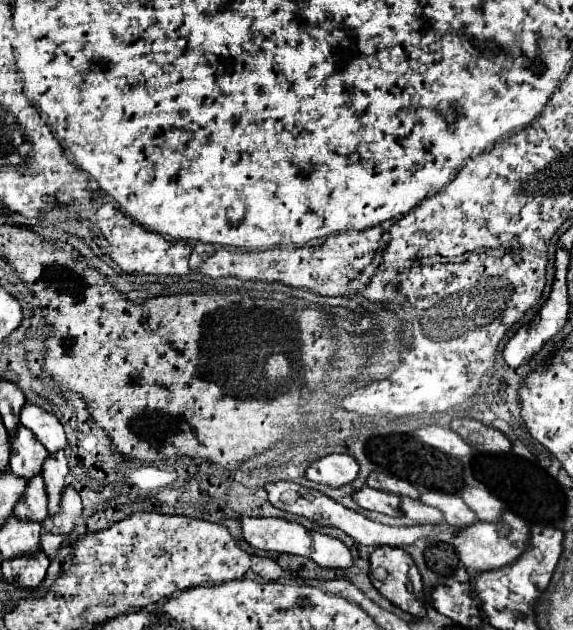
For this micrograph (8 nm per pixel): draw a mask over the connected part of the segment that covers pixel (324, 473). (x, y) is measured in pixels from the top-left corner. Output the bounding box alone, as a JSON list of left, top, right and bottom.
[306,453,358,487]

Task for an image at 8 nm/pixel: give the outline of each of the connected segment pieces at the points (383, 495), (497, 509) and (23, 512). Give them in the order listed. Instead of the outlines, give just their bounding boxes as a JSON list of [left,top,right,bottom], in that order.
[[354,487,402,517],[460,485,504,523],[14,475,48,523]]

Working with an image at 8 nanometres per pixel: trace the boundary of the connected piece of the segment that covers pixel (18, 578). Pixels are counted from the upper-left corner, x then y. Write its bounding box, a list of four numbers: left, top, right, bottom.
[2,553,50,591]

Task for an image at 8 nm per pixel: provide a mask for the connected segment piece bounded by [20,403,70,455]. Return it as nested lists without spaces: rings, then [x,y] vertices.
[[[26,403],[20,415],[20,423],[34,433],[34,437],[46,447],[50,455],[56,455],[60,449],[70,449],[60,421],[48,411],[32,403]]]

